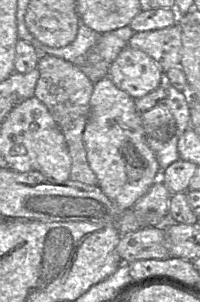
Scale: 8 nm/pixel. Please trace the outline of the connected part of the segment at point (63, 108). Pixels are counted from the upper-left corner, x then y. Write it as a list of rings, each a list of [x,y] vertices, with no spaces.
[[[40,55],[37,69],[39,79],[36,83],[34,97],[47,107],[65,137],[71,157],[69,180],[97,186],[98,179],[89,166],[83,142],[83,131],[89,118],[90,98],[94,84],[79,67],[53,55]]]

